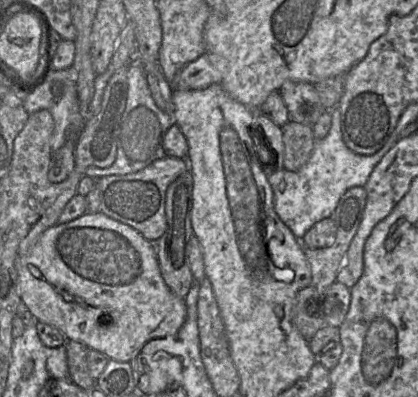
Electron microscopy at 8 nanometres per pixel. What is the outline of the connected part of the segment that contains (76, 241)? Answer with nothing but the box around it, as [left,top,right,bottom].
[17,212,187,362]

